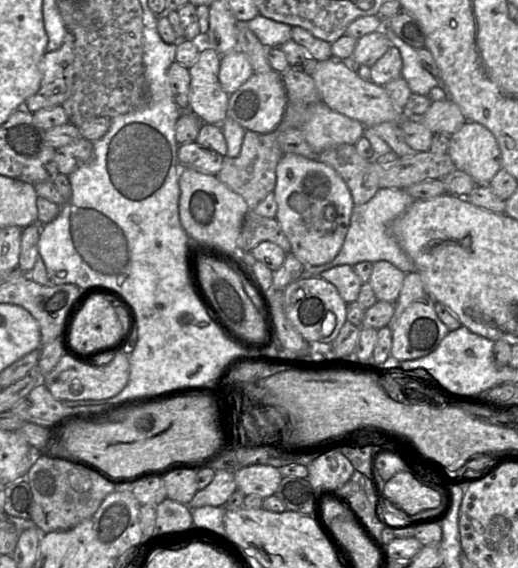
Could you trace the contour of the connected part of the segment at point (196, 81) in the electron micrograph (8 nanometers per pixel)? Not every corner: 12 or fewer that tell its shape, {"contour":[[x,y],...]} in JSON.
{"contour":[[204,49],[189,68],[189,111],[205,124],[227,117],[221,55]]}

